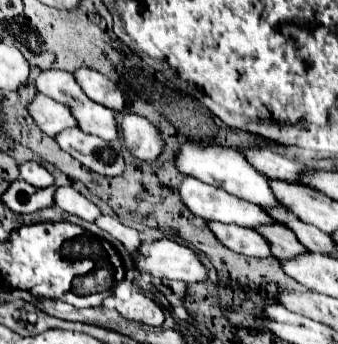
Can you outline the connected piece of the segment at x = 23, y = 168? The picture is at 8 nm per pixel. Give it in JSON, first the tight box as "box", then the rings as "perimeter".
{"box":[19,162,53,188],"perimeter":[[[25,162],[19,166],[19,178],[35,188],[49,188],[53,186],[53,176],[37,162]]]}

